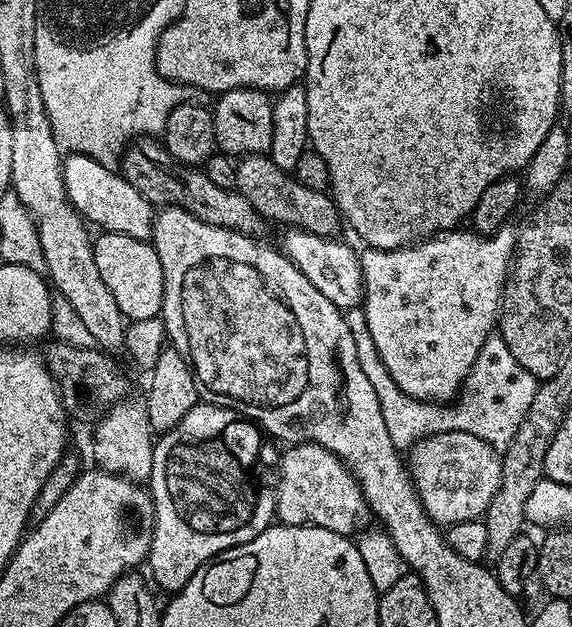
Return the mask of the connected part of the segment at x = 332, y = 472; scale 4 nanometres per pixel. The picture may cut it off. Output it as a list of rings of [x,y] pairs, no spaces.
[[[311,441],[297,443],[283,448],[284,456],[280,459],[280,487],[275,488],[276,514],[275,518],[286,527],[321,527],[330,529],[339,535],[355,536],[361,530],[364,518],[369,518],[370,508],[352,472],[344,466],[332,451],[327,451],[322,445]]]

